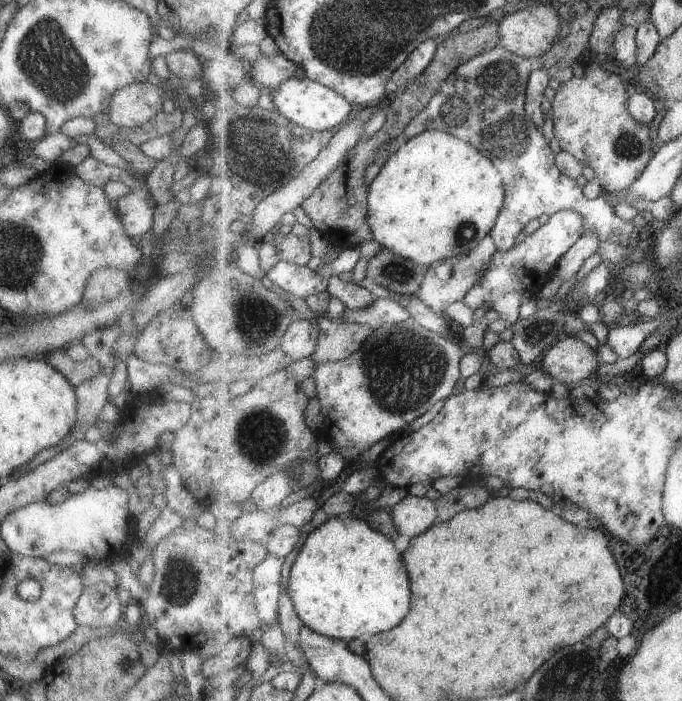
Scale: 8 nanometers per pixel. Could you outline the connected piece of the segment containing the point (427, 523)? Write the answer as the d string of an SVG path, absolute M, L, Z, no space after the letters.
M409 495L394 506L391 512L400 534L405 534L411 539L426 533L439 522L436 501L427 497Z

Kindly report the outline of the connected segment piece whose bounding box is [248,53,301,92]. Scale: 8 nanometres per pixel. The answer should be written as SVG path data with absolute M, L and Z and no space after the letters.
M283 53L276 57L263 56L252 65L248 65L248 68L250 70L249 79L269 92L291 77L295 77L295 72L301 69L298 64L289 60Z

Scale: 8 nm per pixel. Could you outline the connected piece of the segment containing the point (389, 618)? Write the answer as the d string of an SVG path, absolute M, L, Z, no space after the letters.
M352 516L330 517L306 536L291 566L287 593L293 599L299 618L311 630L347 642L358 638L366 643L379 632L399 626L411 608L409 572L395 542L365 520Z

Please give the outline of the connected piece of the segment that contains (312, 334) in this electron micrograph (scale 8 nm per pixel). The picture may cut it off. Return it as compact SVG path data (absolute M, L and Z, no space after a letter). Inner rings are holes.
M295 320L283 337L280 348L294 361L301 358L313 358L319 344L320 330L317 330L311 320Z

